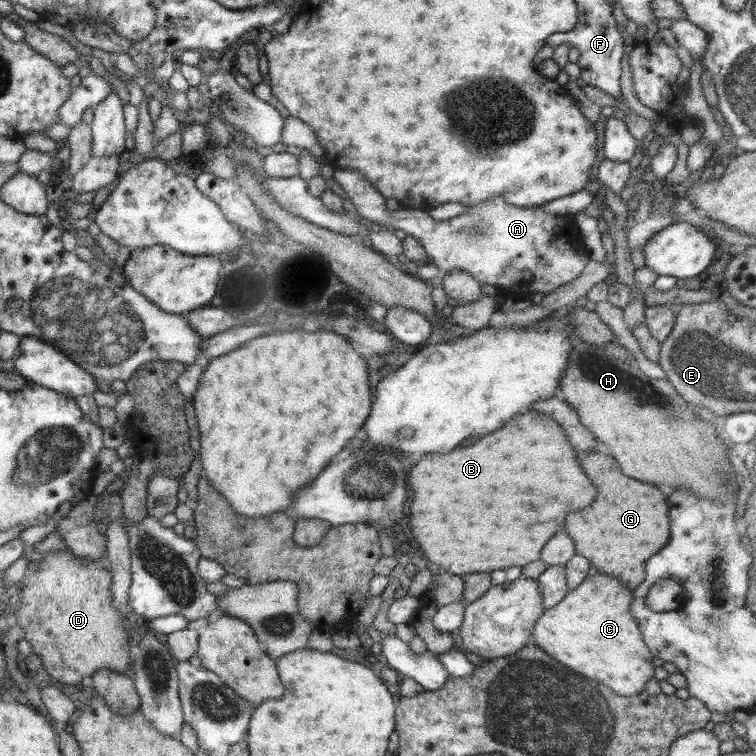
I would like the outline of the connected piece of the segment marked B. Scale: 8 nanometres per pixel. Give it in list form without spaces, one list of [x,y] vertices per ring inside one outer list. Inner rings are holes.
[[[524,410],[519,412],[513,416],[511,416],[511,420],[503,426],[503,428],[499,428],[499,430],[495,430],[495,432],[491,432],[491,434],[487,434],[487,436],[483,436],[481,440],[477,440],[473,446],[467,446],[467,448],[461,448],[461,446],[457,446],[455,450],[451,450],[449,454],[427,454],[427,456],[423,456],[411,470],[409,470],[409,490],[413,490],[413,504],[411,504],[411,516],[409,516],[409,526],[411,526],[411,532],[413,532],[413,536],[415,536],[415,540],[417,540],[417,544],[419,544],[419,548],[423,550],[423,554],[425,554],[425,558],[429,560],[429,562],[433,562],[433,564],[437,564],[437,566],[443,566],[449,574],[457,574],[457,576],[461,576],[461,574],[473,574],[473,572],[493,572],[493,570],[497,570],[497,568],[507,568],[507,566],[525,566],[525,564],[529,564],[529,562],[535,562],[537,558],[539,558],[539,552],[541,552],[541,548],[545,546],[545,542],[557,532],[557,530],[561,530],[563,528],[563,518],[567,516],[567,512],[577,512],[579,508],[585,508],[587,504],[591,504],[591,500],[593,500],[593,496],[595,496],[595,488],[593,488],[593,484],[589,482],[589,478],[581,472],[581,468],[579,468],[579,464],[575,462],[575,454],[573,454],[573,450],[571,450],[571,446],[569,446],[569,442],[567,442],[567,436],[563,434],[563,430],[561,427],[551,417],[541,414],[537,411],[533,410]]]

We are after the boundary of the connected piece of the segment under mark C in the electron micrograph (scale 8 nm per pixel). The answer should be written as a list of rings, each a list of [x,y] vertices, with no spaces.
[[[597,572],[595,576],[585,578],[585,580],[583,580],[583,582],[581,582],[581,584],[579,584],[579,586],[577,586],[574,590],[568,591],[567,595],[558,604],[555,604],[553,608],[549,608],[547,611],[544,610],[532,626],[532,637],[530,639],[530,643],[537,646],[542,652],[545,652],[547,656],[555,658],[559,664],[563,664],[563,666],[567,666],[567,668],[571,668],[571,670],[575,670],[575,672],[579,672],[579,674],[583,674],[583,676],[591,678],[591,680],[597,680],[597,682],[601,683],[603,686],[607,686],[607,688],[610,688],[619,696],[635,695],[636,693],[644,690],[645,682],[647,682],[647,680],[651,680],[651,678],[653,678],[654,667],[651,663],[653,656],[648,652],[648,649],[642,642],[641,631],[639,631],[636,621],[630,614],[631,600],[631,590],[623,587],[614,577],[606,576],[605,574]]]

